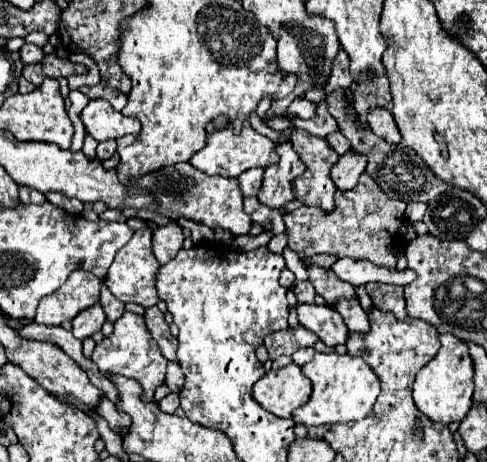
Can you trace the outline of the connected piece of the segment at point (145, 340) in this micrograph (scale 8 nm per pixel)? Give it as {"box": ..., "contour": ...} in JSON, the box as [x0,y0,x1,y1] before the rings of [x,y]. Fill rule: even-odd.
{"box":[92,313,168,403],"contour":[[[124,313],[114,323],[114,333],[104,337],[104,341],[96,345],[96,349],[92,353],[92,361],[96,365],[100,365],[100,373],[104,377],[122,375],[122,377],[136,379],[142,385],[142,395],[140,397],[146,403],[154,401],[156,387],[160,387],[164,383],[164,379],[166,379],[166,365],[168,365],[168,361],[158,351],[158,345],[154,343],[152,335],[148,333],[144,317],[140,317],[136,313]]]}

